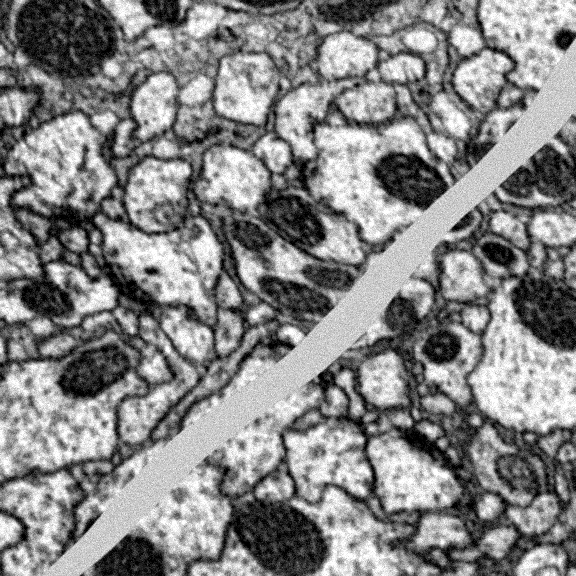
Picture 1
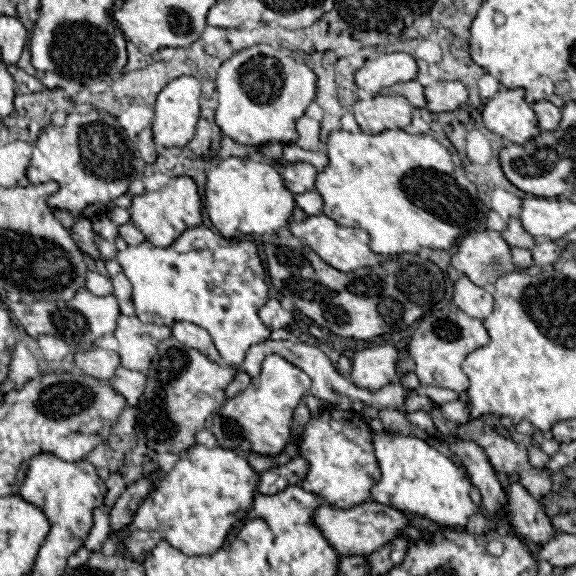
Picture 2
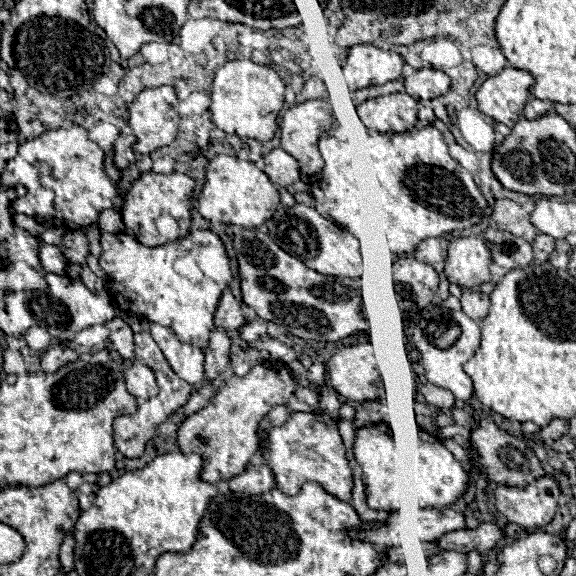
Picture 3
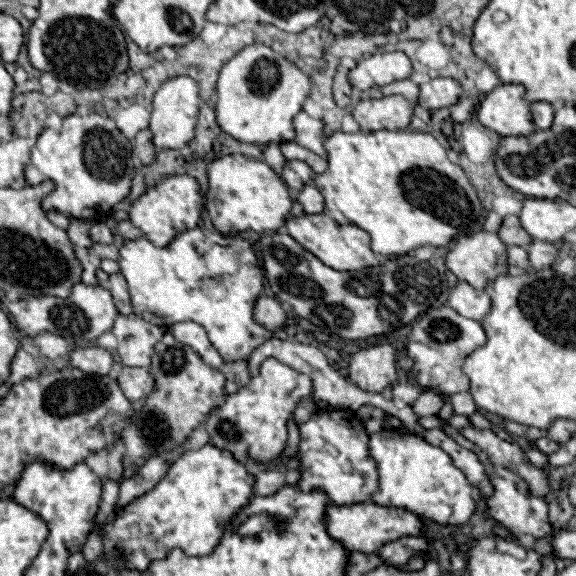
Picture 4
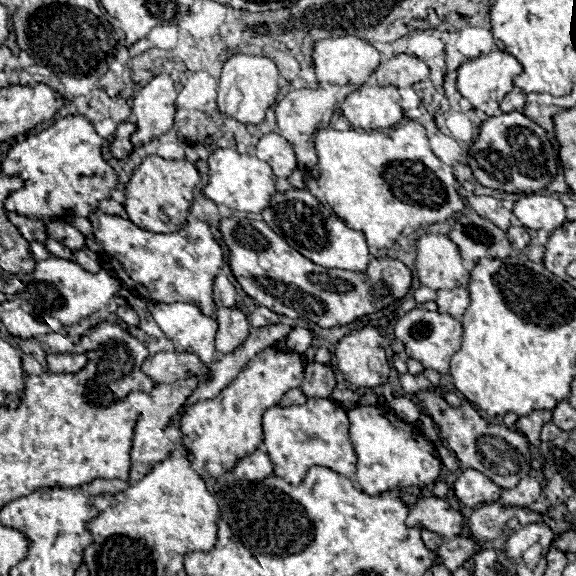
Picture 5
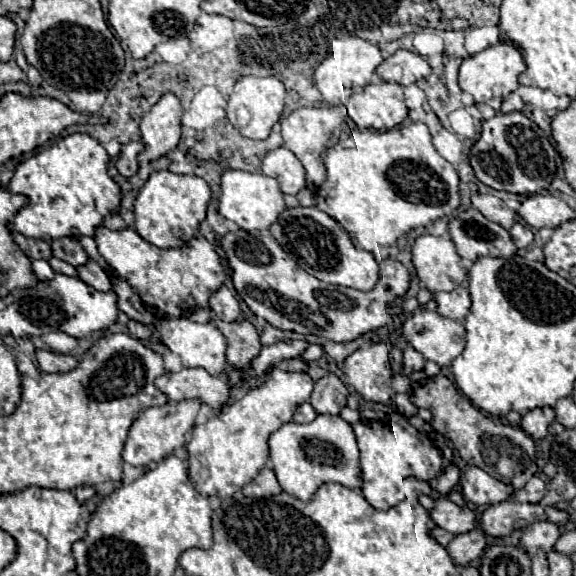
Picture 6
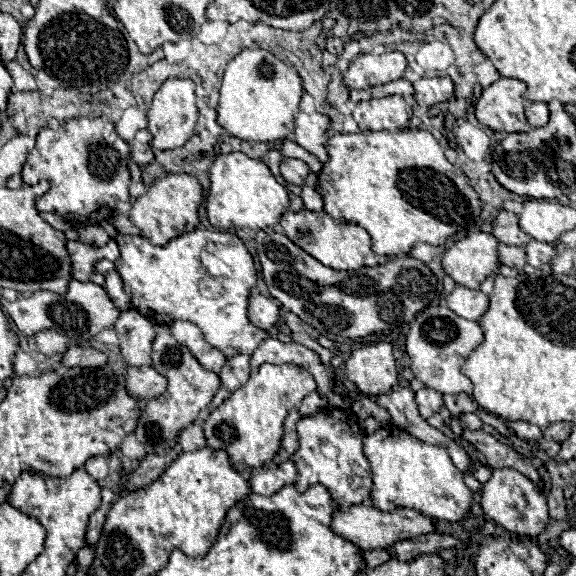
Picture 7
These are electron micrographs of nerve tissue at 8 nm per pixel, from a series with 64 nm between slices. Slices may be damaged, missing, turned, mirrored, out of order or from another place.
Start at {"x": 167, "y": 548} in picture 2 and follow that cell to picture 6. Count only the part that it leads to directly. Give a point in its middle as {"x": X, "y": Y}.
{"x": 268, "y": 557}

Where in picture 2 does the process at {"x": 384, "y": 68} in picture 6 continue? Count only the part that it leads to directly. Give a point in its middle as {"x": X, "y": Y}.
{"x": 445, "y": 97}

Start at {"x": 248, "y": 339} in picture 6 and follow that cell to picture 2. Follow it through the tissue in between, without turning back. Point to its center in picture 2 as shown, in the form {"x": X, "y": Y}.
{"x": 241, "y": 382}

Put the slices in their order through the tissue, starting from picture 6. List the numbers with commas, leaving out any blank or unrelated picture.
6, 5, 1, 3, 7, 4, 2

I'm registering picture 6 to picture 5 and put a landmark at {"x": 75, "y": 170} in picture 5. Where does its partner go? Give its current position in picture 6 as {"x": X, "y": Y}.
{"x": 84, "y": 187}

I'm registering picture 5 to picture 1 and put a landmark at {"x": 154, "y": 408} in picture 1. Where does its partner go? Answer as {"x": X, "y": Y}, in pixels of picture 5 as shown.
{"x": 157, "y": 410}

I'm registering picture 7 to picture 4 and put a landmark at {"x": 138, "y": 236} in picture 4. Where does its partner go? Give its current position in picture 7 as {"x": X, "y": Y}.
{"x": 138, "y": 236}

